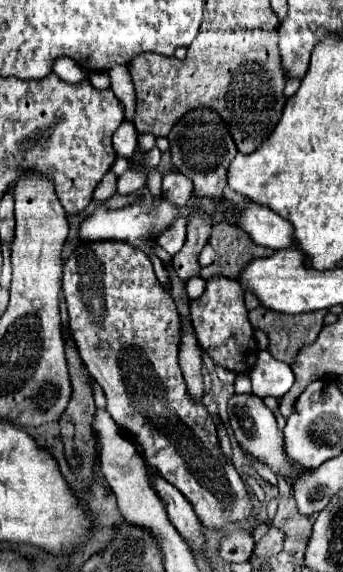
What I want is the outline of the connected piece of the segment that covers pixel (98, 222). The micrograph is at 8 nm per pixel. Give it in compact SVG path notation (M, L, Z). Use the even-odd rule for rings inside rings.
M158 198L154 200L152 204L140 204L140 202L134 202L126 208L118 208L118 210L106 210L106 208L96 208L94 214L90 214L88 218L82 220L80 224L80 244L86 244L86 242L104 242L104 240L112 240L112 242L126 242L130 244L132 248L138 248L142 250L146 256L150 256L152 264L154 264L154 270L156 270L156 276L158 280L170 290L170 280L168 280L168 274L164 270L164 264L162 260L158 258L158 254L154 252L154 244L158 240L160 234L164 234L174 220L182 218L182 208L176 208L174 204L168 204L168 200L164 198Z

